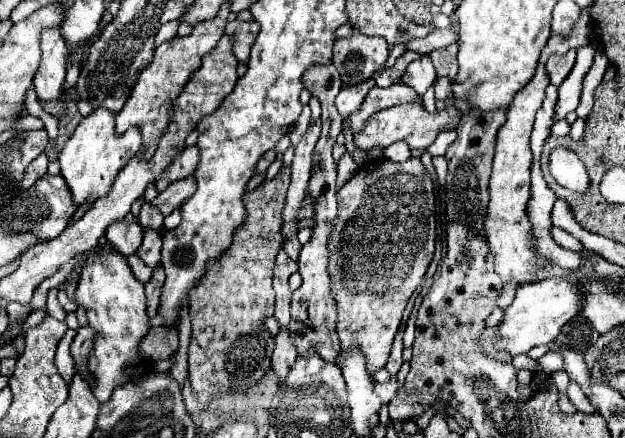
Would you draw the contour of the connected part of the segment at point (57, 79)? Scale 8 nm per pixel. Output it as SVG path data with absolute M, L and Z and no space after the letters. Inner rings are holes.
M58 27L42 29L40 51L42 61L34 75L38 101L46 113L60 117L66 101L66 93L62 91L66 77L66 43L62 41Z

